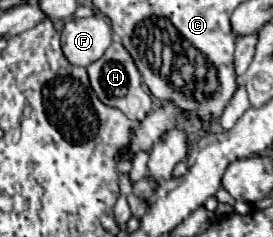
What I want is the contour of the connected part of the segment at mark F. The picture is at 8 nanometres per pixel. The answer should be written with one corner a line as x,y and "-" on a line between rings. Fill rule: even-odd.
104,16
66,22
62,30
62,52
74,66
88,66
102,58
112,42
112,28

